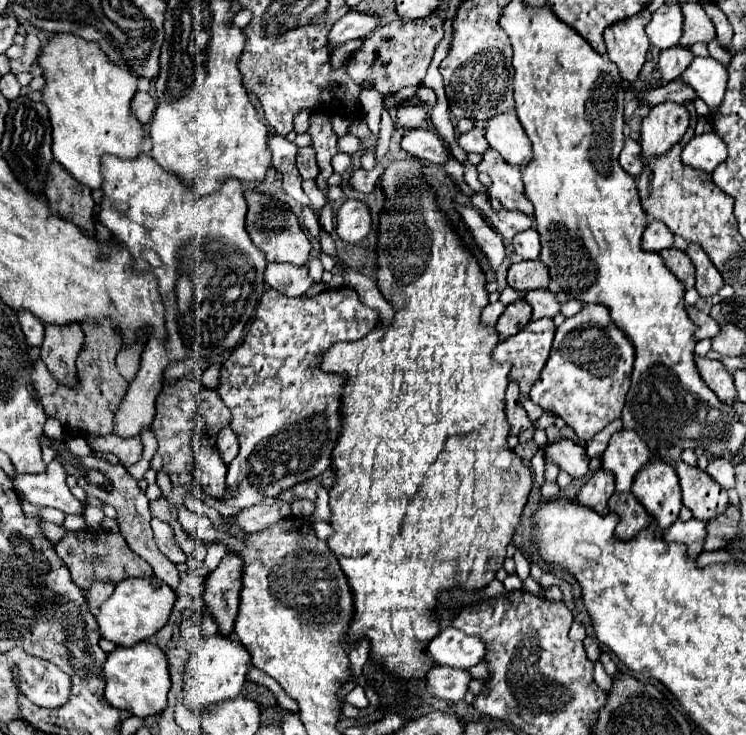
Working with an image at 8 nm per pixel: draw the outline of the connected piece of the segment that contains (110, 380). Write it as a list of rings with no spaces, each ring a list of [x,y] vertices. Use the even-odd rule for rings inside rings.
[[[105,320],[99,324],[83,324],[81,326],[85,332],[85,344],[81,348],[81,354],[77,358],[77,366],[79,366],[79,386],[77,388],[65,388],[61,384],[57,384],[53,380],[53,376],[49,374],[47,366],[43,364],[43,360],[37,360],[33,364],[33,372],[31,372],[31,386],[41,402],[41,406],[45,408],[45,414],[51,418],[57,418],[63,428],[71,434],[83,436],[83,432],[87,434],[111,434],[113,430],[113,414],[119,408],[119,402],[123,400],[125,392],[127,392],[127,382],[121,378],[121,374],[117,372],[115,366],[115,356],[121,348],[121,338],[113,328],[113,322]]]

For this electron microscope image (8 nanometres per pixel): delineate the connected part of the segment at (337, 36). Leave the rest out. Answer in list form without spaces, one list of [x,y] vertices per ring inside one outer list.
[[[349,10],[337,24],[333,24],[329,32],[329,48],[335,50],[337,46],[345,44],[353,38],[365,38],[373,28],[377,28],[381,22],[379,16],[361,14],[357,10]]]

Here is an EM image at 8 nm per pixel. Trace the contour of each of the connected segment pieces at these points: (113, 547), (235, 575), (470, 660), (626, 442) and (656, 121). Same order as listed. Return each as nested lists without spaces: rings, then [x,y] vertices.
[[[67,532],[67,536],[59,544],[55,544],[55,552],[67,564],[67,568],[71,570],[73,582],[79,588],[85,588],[85,590],[97,578],[109,580],[109,582],[119,582],[119,580],[125,580],[129,576],[139,576],[139,578],[153,576],[151,566],[127,546],[127,542],[123,540],[123,536],[119,532],[117,534],[103,532],[103,534],[97,534],[97,536],[83,538],[83,540],[77,540],[77,532]]]
[[[227,552],[217,570],[207,576],[203,590],[205,606],[217,624],[217,632],[223,636],[233,634],[233,620],[239,608],[239,588],[241,560],[233,552]]]
[[[445,628],[427,646],[427,656],[439,666],[471,668],[485,658],[485,642],[477,636],[467,636],[461,630]]]
[[[619,430],[611,436],[607,450],[603,452],[603,468],[615,474],[615,490],[629,492],[635,474],[649,462],[647,444],[635,434],[635,430]]]
[[[663,102],[649,110],[641,124],[643,156],[657,156],[667,152],[681,140],[689,126],[689,112],[685,104]]]

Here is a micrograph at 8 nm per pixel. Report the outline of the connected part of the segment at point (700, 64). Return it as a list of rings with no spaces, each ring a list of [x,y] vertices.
[[[711,56],[693,58],[681,78],[693,86],[697,96],[709,106],[709,112],[719,110],[719,102],[723,102],[727,88],[727,68],[723,64],[719,64]]]

